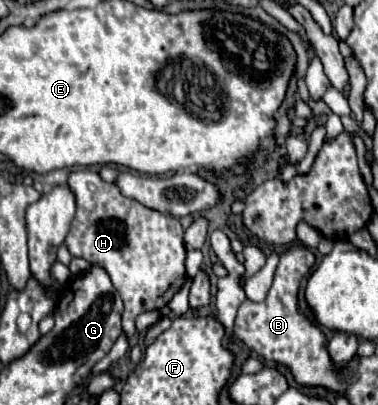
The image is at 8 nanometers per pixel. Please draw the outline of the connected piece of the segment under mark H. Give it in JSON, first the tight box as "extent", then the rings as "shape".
{"extent":[66,171,186,335],"shape":[[[74,171],[66,185],[76,197],[76,215],[66,237],[66,247],[72,257],[82,257],[110,275],[124,301],[122,327],[132,335],[134,319],[144,311],[168,305],[186,281],[186,247],[180,219],[150,211],[138,201],[124,197],[114,183],[102,181],[96,171]]]}

